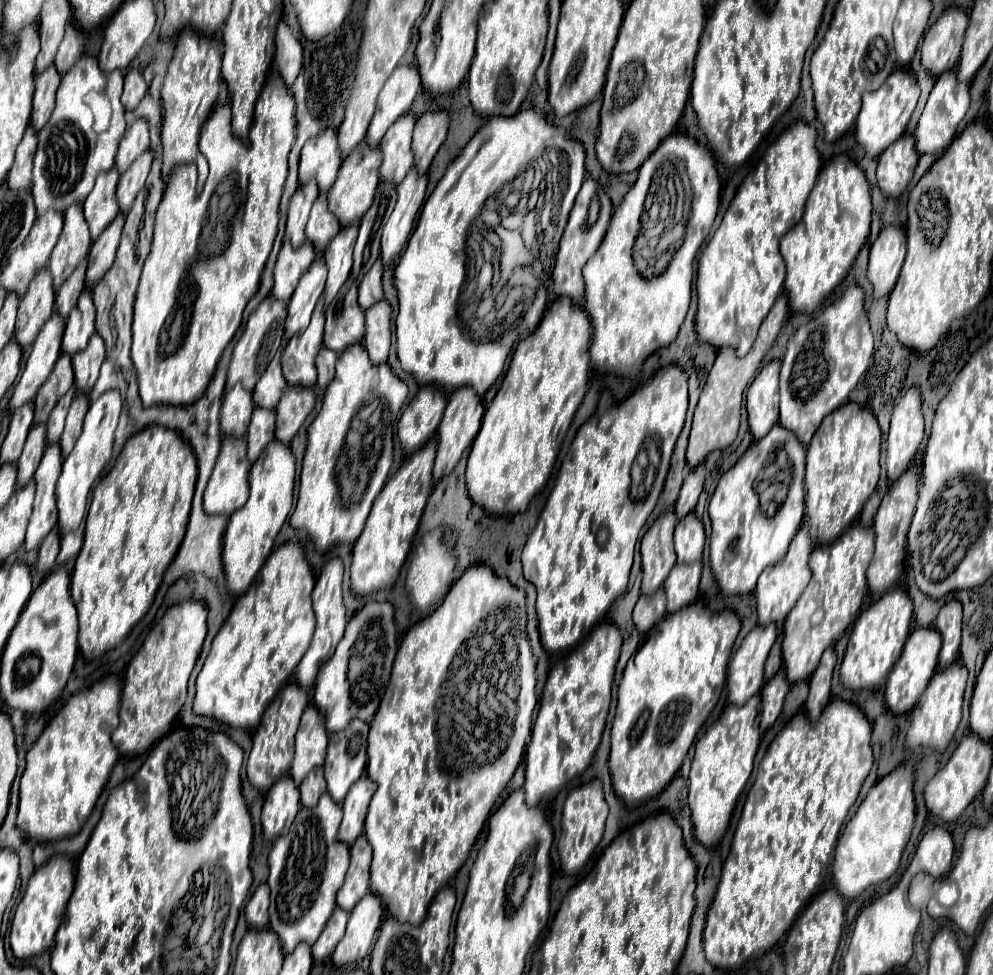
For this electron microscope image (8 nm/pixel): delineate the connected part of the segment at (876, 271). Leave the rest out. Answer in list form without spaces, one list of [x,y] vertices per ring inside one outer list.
[[[898,225],[882,227],[878,239],[870,247],[868,281],[874,287],[874,297],[886,297],[896,285],[900,267],[906,255],[906,233]]]

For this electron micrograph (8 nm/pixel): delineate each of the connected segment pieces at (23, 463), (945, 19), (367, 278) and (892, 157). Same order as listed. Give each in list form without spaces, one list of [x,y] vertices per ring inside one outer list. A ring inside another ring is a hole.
[[[32,425],[24,451],[18,459],[18,487],[28,483],[34,477],[34,471],[42,459],[46,447],[46,425]]]
[[[950,5],[924,35],[922,65],[932,75],[940,75],[958,63],[966,29],[968,13],[956,5]]]
[[[378,259],[372,265],[372,269],[364,275],[358,287],[358,303],[362,309],[368,309],[380,299],[384,299],[384,293],[382,293],[382,261]]]
[[[902,135],[898,141],[894,141],[878,157],[878,173],[876,173],[876,179],[878,179],[878,187],[882,189],[884,195],[898,197],[906,189],[906,185],[910,183],[910,179],[914,175],[914,167],[918,163],[918,157],[920,157],[920,153],[916,151],[916,139],[914,139],[914,135]]]

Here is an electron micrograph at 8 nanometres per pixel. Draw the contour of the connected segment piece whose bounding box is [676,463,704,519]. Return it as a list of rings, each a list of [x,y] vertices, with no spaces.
[[[704,463],[698,469],[690,471],[688,477],[684,479],[684,485],[680,489],[680,497],[676,501],[676,515],[678,515],[678,519],[682,519],[684,515],[692,513],[692,509],[698,503],[698,497],[700,497],[702,489],[704,489]]]

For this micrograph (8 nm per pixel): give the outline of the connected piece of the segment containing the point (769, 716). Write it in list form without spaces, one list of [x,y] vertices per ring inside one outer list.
[[[784,667],[774,675],[774,679],[770,679],[762,687],[762,691],[760,691],[760,695],[762,695],[762,723],[760,723],[762,731],[766,731],[776,721],[776,717],[780,715],[782,703],[784,703],[784,699],[788,695],[790,687],[792,685],[786,681]]]

